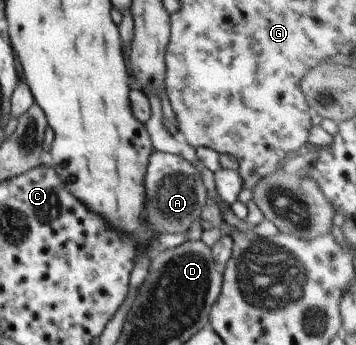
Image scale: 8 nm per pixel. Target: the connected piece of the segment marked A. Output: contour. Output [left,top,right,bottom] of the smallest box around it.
[141,150,207,234]

